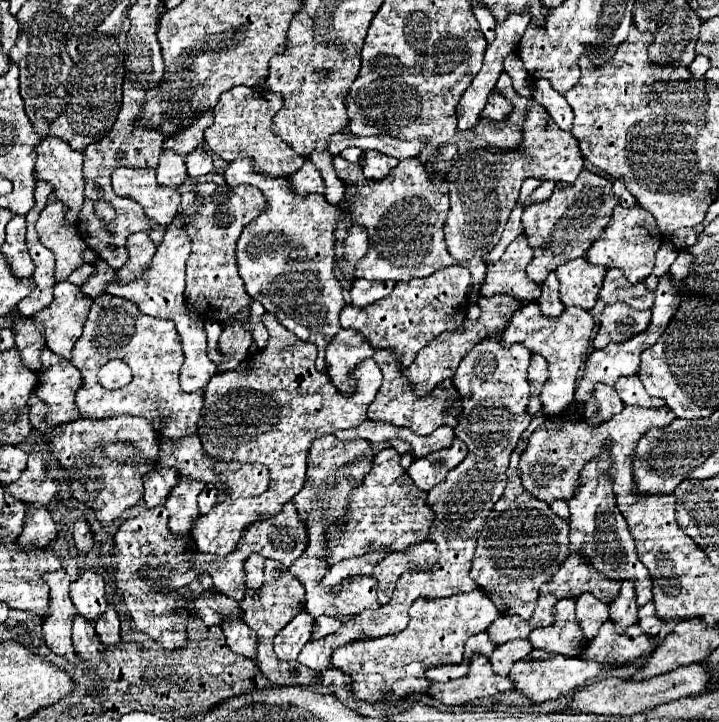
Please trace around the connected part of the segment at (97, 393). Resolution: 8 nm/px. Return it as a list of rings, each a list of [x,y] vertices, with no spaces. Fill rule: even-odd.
[[[106,294],[94,300],[82,338],[74,346],[72,364],[80,370],[84,386],[76,394],[76,406],[86,418],[108,418],[118,414],[134,414],[148,418],[156,434],[162,438],[184,438],[196,432],[202,410],[202,392],[186,394],[180,388],[178,374],[184,362],[182,342],[174,322],[144,316],[130,300],[106,300]],[[120,358],[132,368],[132,382],[120,390],[104,390],[98,384],[98,368],[108,360]]]

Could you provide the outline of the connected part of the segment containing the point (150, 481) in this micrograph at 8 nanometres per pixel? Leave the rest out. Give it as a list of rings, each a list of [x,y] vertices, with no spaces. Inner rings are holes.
[[[150,470],[148,474],[144,474],[146,506],[156,508],[156,506],[164,504],[176,484],[178,484],[178,476],[174,474],[174,470],[162,470],[162,474],[158,474],[156,470]]]

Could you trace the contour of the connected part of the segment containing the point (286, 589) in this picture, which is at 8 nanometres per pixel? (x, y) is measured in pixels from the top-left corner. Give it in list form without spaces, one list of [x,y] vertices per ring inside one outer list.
[[[266,560],[266,568],[264,568],[264,576],[266,582],[262,588],[246,590],[246,596],[242,600],[242,610],[244,610],[244,622],[256,632],[258,642],[262,640],[271,641],[275,636],[300,612],[304,610],[304,590],[302,584],[288,572],[286,566],[282,566],[280,562],[274,560]]]

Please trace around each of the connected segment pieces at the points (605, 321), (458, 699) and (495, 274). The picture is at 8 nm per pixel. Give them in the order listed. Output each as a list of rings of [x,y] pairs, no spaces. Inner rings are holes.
[[[614,302],[614,306],[606,306],[600,316],[600,328],[596,338],[592,340],[594,348],[606,348],[610,342],[626,342],[648,328],[650,310],[630,310],[630,306],[622,306]]]
[[[472,656],[470,660],[474,660],[474,672],[468,672],[466,676],[458,678],[454,682],[448,682],[448,684],[434,682],[434,686],[436,686],[434,698],[438,698],[444,704],[450,704],[450,706],[462,706],[476,698],[492,696],[496,692],[512,688],[508,676],[498,678],[490,670],[490,662],[486,656]]]
[[[518,236],[502,258],[492,264],[494,270],[488,270],[488,276],[480,288],[480,296],[496,296],[510,294],[522,302],[538,300],[540,286],[534,286],[530,278],[526,278],[526,266],[530,262],[530,246],[526,236]]]

